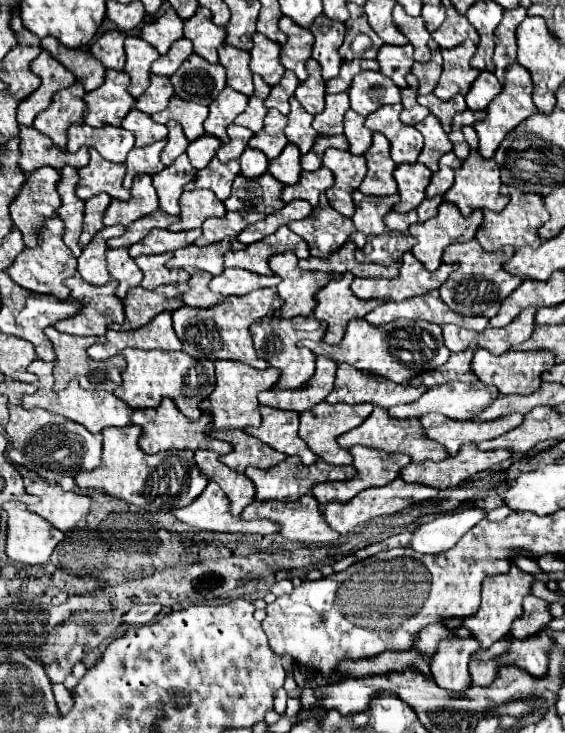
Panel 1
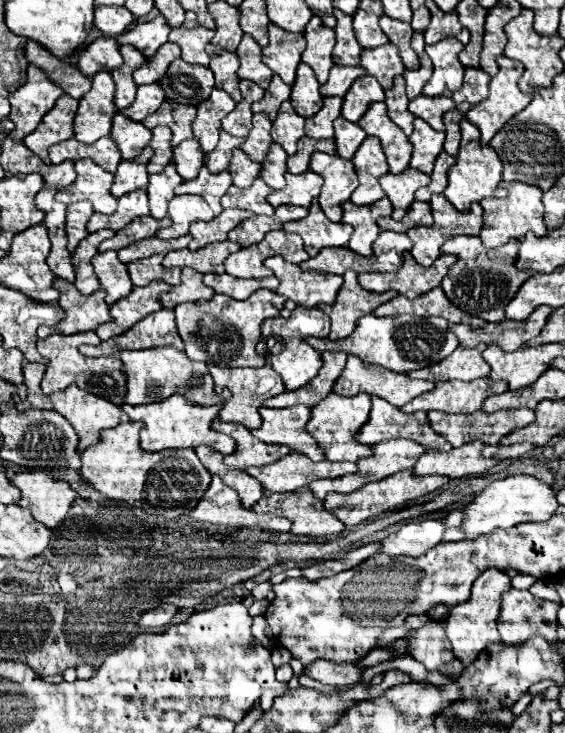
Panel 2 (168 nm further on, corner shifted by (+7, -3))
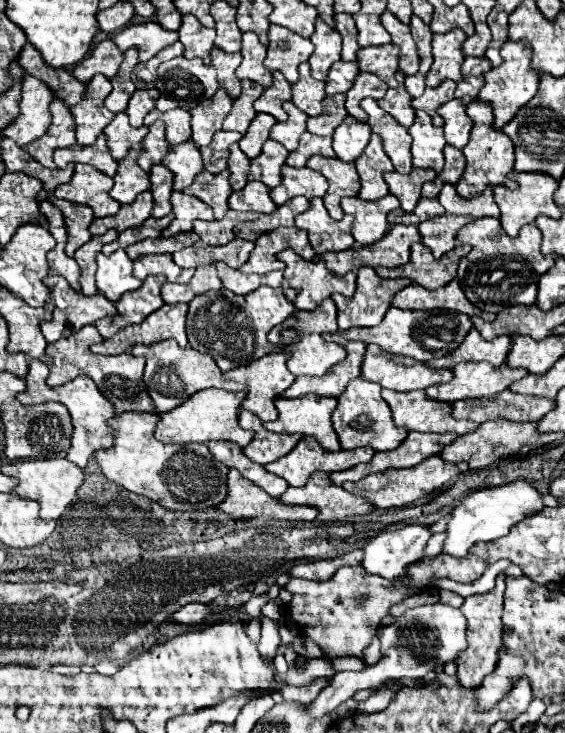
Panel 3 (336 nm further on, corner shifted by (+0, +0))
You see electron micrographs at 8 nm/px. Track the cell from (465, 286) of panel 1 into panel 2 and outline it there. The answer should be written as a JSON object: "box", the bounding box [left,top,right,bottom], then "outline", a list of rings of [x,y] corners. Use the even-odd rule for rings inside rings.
{"box":[443,236,531,324],"outline":[[[453,236],[443,244],[443,254],[457,256],[457,262],[453,268],[449,268],[447,276],[443,278],[443,292],[449,298],[453,306],[459,310],[483,318],[485,322],[499,324],[505,316],[505,304],[515,296],[515,292],[521,288],[521,284],[531,276],[531,272],[521,272],[513,268],[511,258],[499,258],[493,252],[489,252],[477,236]]]}

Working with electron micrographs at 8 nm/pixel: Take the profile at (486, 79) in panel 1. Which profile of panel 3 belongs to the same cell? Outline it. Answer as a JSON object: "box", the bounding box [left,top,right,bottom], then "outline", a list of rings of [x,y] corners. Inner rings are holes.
{"box":[456,57,490,99],"outline":[[[466,57],[464,59],[464,65],[462,65],[462,75],[464,75],[464,81],[458,83],[458,89],[456,89],[456,97],[462,97],[462,95],[470,95],[476,99],[478,91],[482,89],[484,85],[484,73],[490,69],[490,61],[486,57]]]}

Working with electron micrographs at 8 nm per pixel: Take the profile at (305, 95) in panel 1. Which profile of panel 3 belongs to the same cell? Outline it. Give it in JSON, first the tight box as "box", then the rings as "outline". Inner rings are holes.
{"box":[292,63,326,117],"outline":[[[302,63],[298,71],[300,71],[300,79],[298,83],[292,85],[292,103],[298,109],[302,109],[306,115],[316,117],[322,113],[322,99],[326,97],[324,81],[318,81],[310,75],[308,63]]]}

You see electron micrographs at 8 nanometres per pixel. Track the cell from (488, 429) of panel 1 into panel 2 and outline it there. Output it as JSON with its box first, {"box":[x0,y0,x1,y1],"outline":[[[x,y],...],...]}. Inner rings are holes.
{"box":[427,408,533,448],"outline":[[[529,408],[495,412],[493,416],[485,416],[481,410],[473,412],[473,416],[453,416],[445,412],[427,412],[427,416],[431,428],[441,434],[453,448],[459,448],[471,440],[499,444],[505,434],[533,422],[533,410]]]}

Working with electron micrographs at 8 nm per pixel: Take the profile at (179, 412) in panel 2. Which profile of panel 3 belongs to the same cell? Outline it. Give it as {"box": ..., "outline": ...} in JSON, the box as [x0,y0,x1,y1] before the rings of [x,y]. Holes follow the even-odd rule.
{"box":[154,389,254,447],"outline":[[[204,389],[192,395],[188,401],[184,401],[184,405],[172,409],[170,413],[164,413],[160,417],[154,437],[162,443],[206,443],[206,441],[220,439],[220,441],[232,441],[238,443],[240,447],[246,447],[252,441],[254,433],[238,425],[240,403],[244,399],[246,399],[246,391],[230,393],[224,389]]]}

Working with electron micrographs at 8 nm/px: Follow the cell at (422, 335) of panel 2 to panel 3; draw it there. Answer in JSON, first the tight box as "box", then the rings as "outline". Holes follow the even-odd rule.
{"box":[324,307,472,361],"outline":[[[390,307],[384,321],[372,329],[348,329],[338,333],[324,333],[326,341],[336,341],[344,345],[346,341],[364,341],[364,343],[378,343],[388,353],[408,355],[416,361],[430,361],[452,353],[472,329],[472,321],[468,315],[458,311],[444,311],[444,309],[430,309],[430,311],[412,311],[412,309],[398,309]]]}

